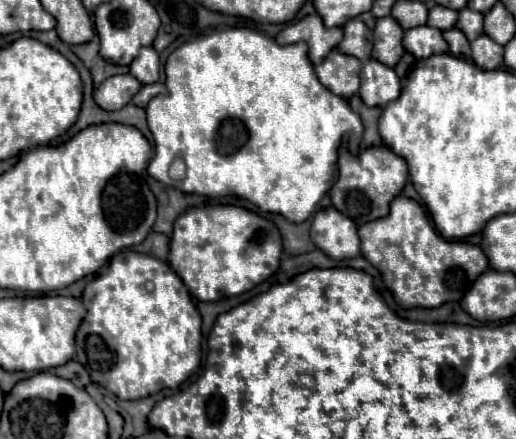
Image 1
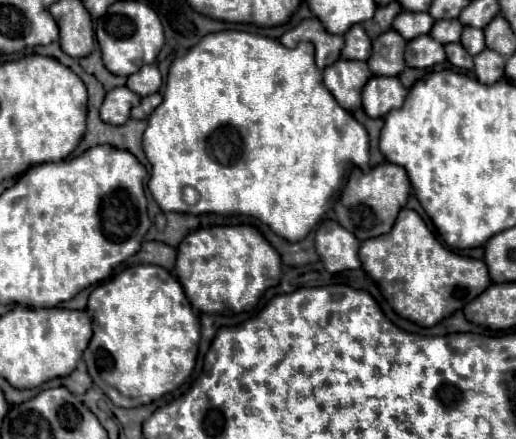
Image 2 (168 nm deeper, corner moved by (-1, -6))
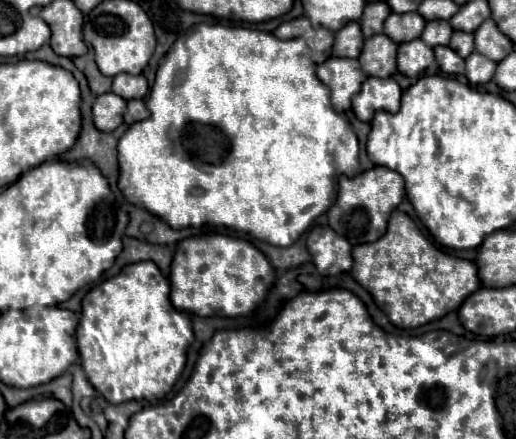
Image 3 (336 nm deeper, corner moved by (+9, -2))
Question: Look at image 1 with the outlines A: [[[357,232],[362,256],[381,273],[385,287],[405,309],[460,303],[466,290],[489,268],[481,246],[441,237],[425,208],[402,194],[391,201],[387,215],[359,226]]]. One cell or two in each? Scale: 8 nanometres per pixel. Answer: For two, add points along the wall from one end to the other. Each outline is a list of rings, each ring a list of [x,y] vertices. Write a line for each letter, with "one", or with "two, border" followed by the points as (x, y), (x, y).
A: one

